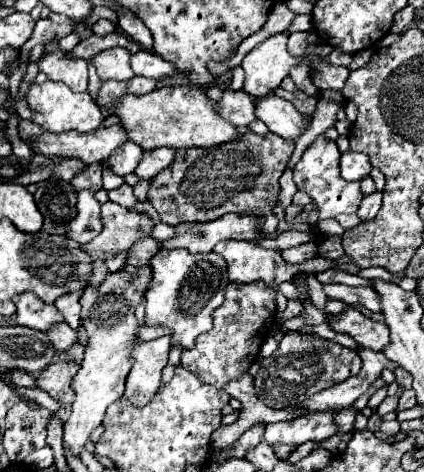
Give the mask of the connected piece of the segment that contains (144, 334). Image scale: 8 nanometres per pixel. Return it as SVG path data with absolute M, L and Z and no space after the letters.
M141 325L139 329L137 329L137 341L149 341L149 339L157 339L157 337L163 337L163 335L167 335L169 333L169 329L149 329L149 327L145 327L145 325Z

